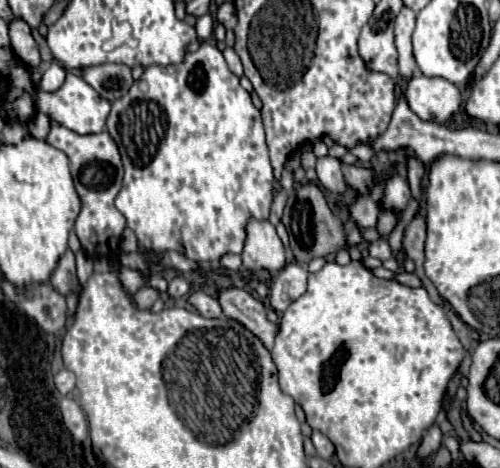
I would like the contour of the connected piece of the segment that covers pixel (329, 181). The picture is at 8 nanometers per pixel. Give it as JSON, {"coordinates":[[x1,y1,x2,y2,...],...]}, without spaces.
{"coordinates":[[320,157,316,163,316,173,318,181,332,193,344,193,346,191,346,181,342,175,342,163,336,157]]}

